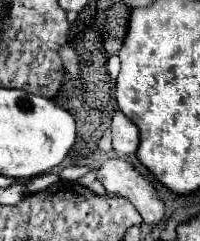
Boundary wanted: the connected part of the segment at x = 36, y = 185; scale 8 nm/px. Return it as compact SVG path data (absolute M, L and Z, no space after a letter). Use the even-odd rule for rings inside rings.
M44 173L44 175L38 175L38 177L32 177L28 181L28 193L38 193L38 191L44 191L48 189L52 183L56 183L60 177L56 173Z

